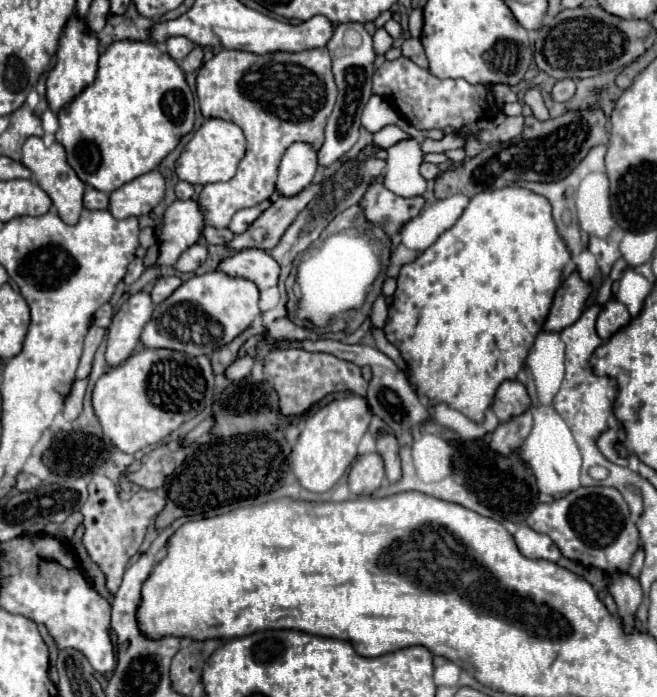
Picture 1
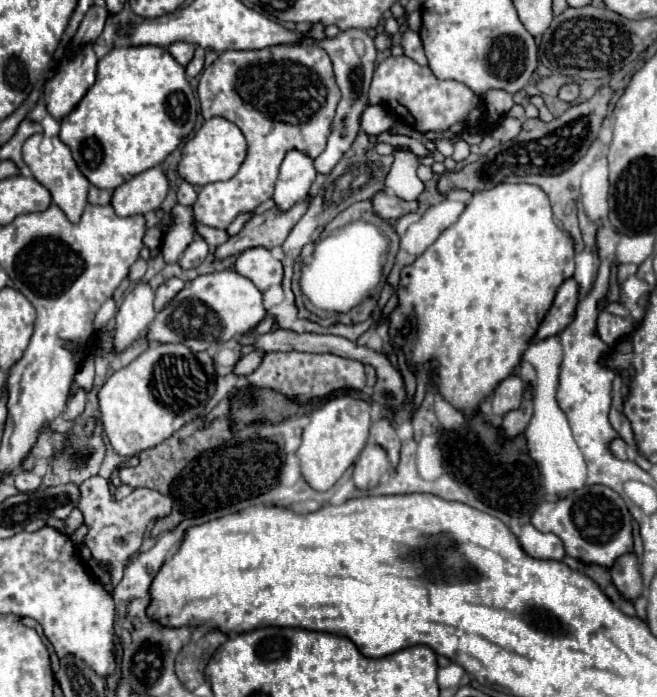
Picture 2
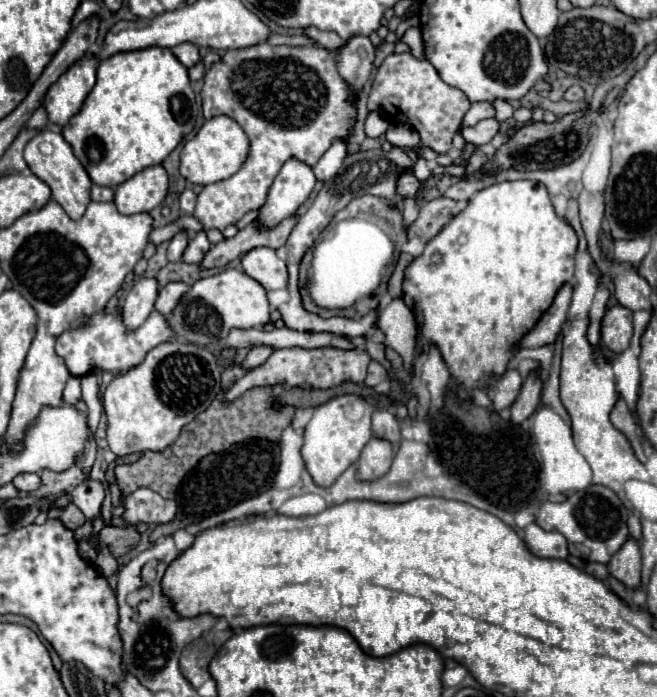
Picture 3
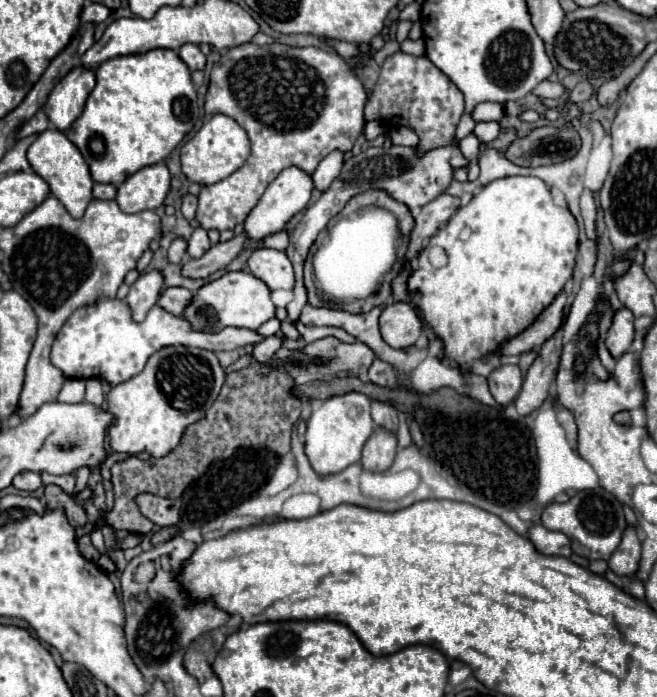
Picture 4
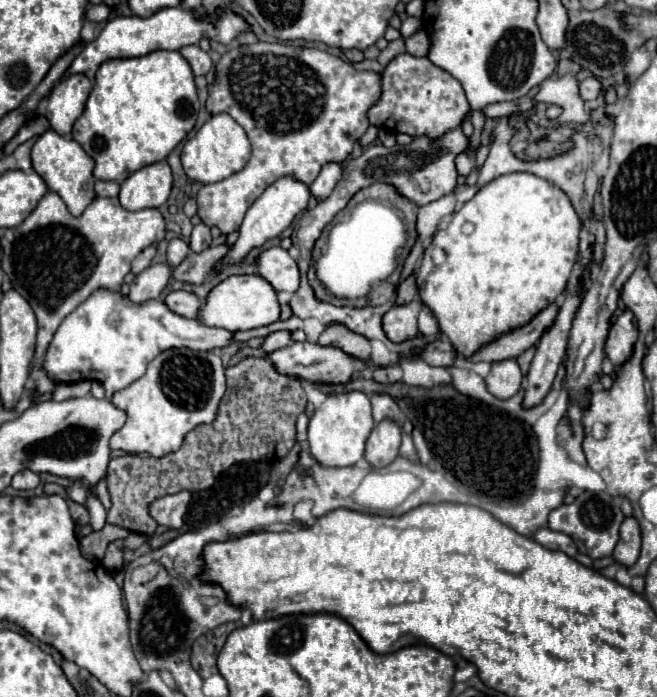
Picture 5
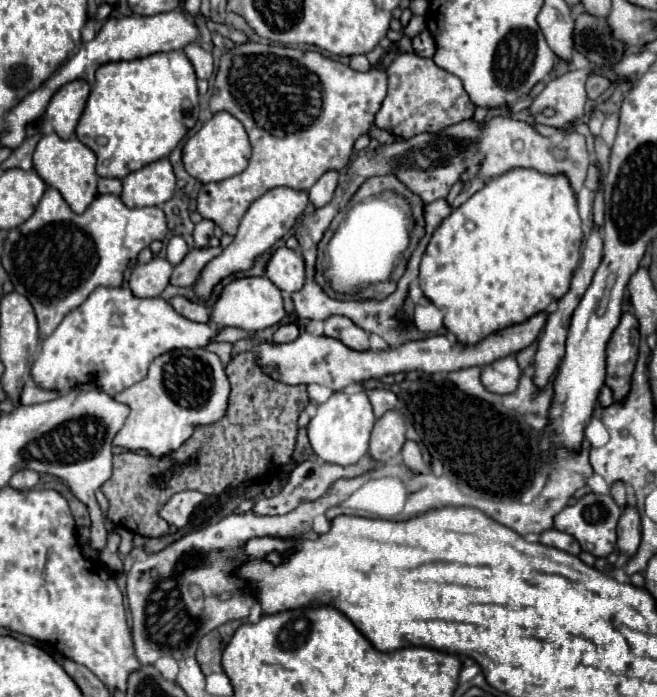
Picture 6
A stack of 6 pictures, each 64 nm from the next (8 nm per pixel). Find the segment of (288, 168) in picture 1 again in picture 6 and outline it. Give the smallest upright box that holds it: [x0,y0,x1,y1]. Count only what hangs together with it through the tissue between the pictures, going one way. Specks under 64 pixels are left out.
[194,188,308,298]

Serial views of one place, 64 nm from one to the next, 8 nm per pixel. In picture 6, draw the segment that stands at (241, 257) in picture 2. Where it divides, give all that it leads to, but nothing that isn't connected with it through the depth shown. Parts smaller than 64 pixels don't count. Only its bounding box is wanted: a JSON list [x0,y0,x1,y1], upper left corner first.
[266,248,304,292]

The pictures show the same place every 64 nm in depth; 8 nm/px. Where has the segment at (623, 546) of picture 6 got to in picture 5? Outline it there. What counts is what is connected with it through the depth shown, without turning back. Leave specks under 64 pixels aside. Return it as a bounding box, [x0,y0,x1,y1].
[612,518,640,568]

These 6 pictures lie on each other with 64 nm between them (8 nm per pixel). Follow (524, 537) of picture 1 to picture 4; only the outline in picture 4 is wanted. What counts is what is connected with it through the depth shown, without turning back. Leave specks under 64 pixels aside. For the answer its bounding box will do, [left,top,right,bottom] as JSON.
[528,524,572,558]

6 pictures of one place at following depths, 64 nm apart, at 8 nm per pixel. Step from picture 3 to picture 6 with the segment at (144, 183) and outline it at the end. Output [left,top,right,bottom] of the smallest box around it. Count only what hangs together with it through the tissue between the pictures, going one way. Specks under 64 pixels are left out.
[122,158,176,208]

